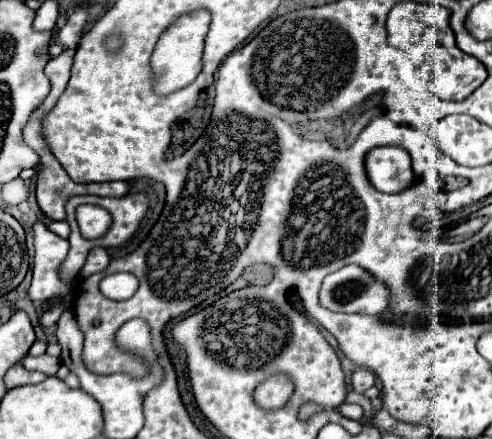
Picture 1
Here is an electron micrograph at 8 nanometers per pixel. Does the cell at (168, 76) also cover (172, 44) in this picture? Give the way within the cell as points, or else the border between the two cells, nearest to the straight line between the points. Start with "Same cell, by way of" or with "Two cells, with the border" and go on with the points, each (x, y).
Same cell, by way of (174, 62)

